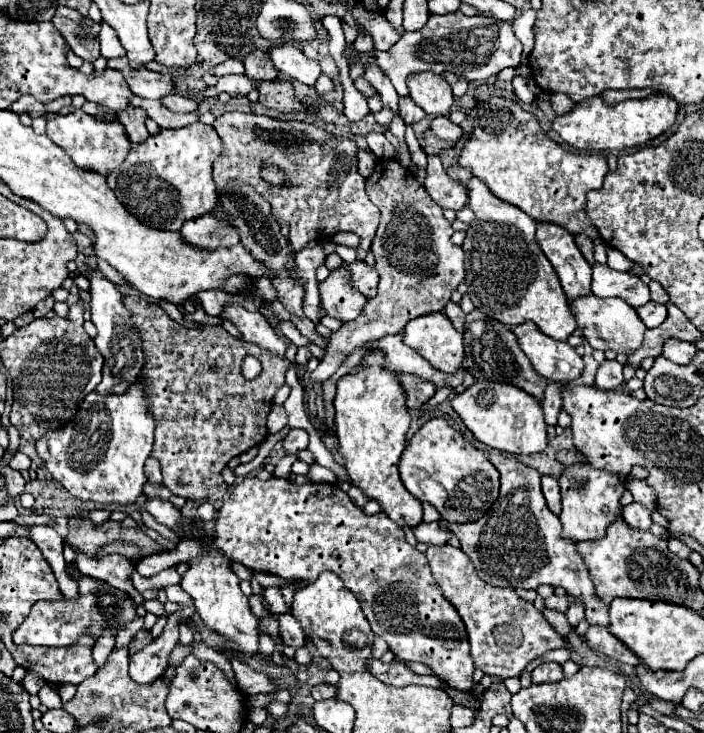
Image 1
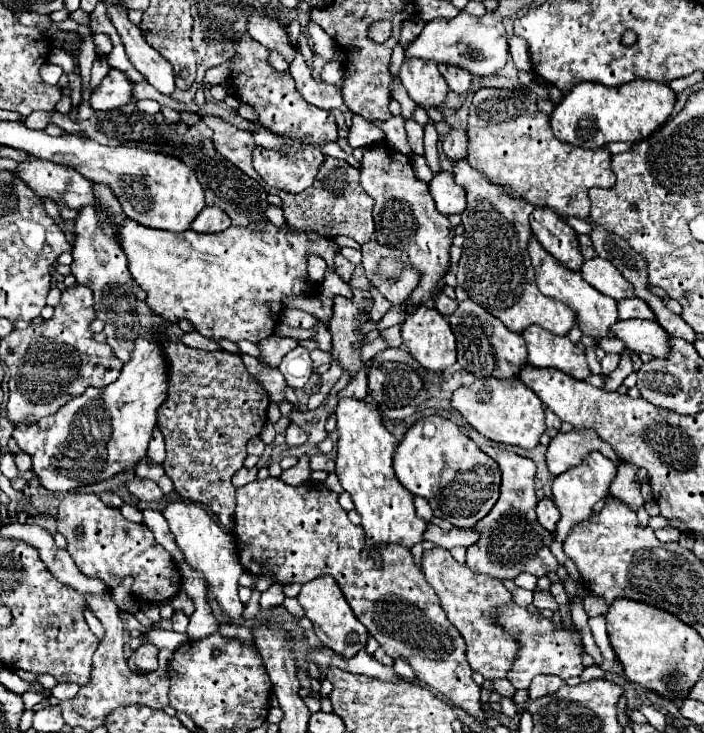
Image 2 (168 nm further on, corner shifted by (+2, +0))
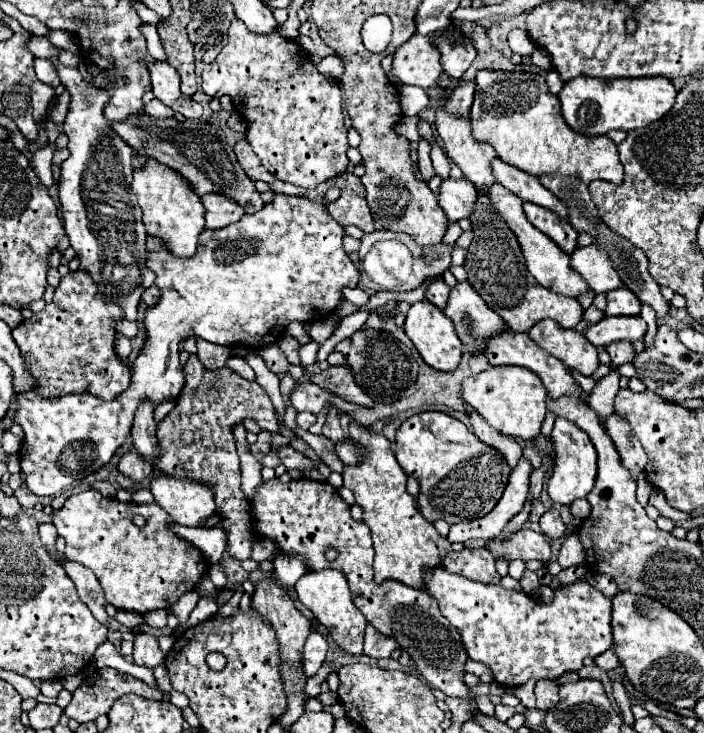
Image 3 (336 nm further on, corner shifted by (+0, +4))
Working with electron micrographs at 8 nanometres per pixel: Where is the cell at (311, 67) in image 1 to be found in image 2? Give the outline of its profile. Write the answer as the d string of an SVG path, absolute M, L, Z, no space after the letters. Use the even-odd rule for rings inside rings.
M251 15L247 31L255 41L265 45L269 51L277 51L285 57L287 63L293 63L297 49L295 45L291 45L285 29L275 19L265 15Z

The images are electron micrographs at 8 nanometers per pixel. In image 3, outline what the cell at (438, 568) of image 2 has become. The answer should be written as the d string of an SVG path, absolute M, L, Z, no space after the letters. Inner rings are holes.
M463 549L459 553L451 551L443 563L447 571L459 573L481 583L499 583L501 577L495 571L495 557L487 549Z

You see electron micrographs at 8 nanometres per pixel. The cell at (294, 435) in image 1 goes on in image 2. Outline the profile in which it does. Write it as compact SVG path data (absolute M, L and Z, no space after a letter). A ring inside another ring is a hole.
M291 423L287 433L285 433L285 439L287 439L289 447L297 447L297 445L303 445L307 441L307 435L305 435L305 431L299 425Z

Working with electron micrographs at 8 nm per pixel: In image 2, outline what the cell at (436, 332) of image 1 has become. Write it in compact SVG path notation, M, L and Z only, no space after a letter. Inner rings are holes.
M421 307L413 311L401 325L401 335L403 335L403 345L405 349L413 355L413 359L427 371L431 373L443 373L447 367L455 363L455 335L451 331L449 321L433 307Z

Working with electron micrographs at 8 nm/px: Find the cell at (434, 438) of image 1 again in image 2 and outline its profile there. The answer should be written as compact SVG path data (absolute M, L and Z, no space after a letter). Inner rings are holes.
M423 417L403 437L395 451L395 475L413 495L425 497L435 517L447 519L461 529L469 529L483 519L499 497L501 473L495 461L487 457L459 427L443 417Z

